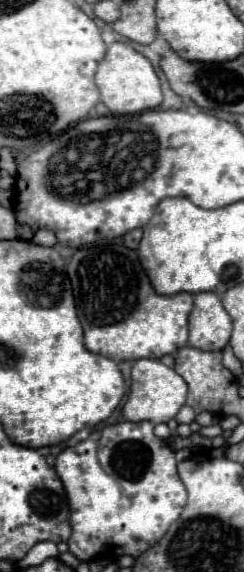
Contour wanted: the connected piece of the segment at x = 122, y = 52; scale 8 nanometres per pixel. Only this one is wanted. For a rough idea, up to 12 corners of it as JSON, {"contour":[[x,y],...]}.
{"contour":[[130,44],[108,48],[96,72],[112,114],[162,104],[160,80]]}

